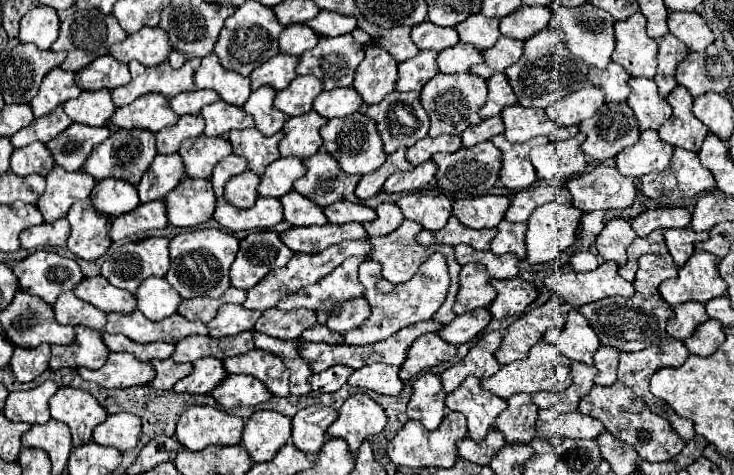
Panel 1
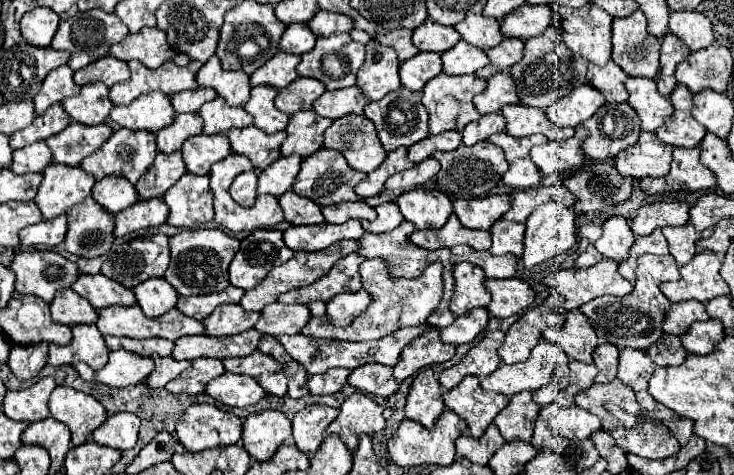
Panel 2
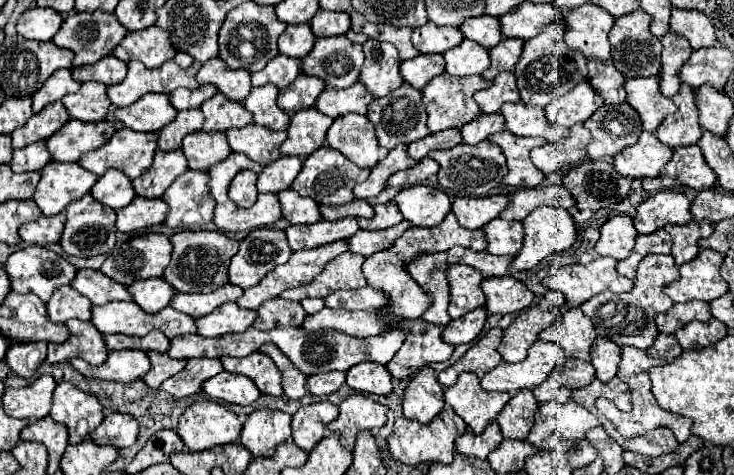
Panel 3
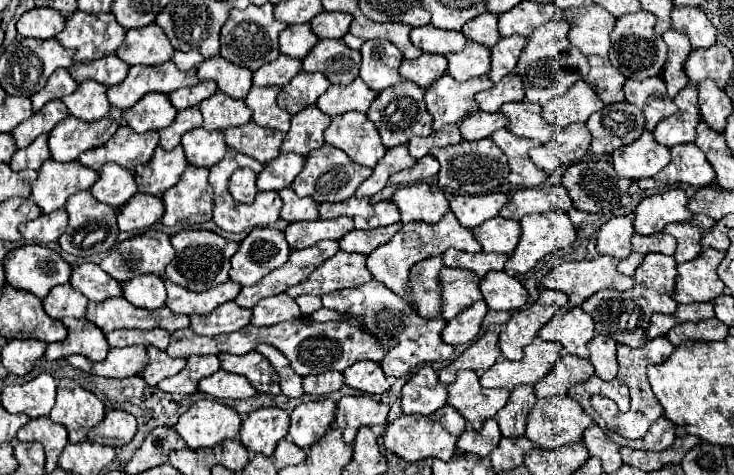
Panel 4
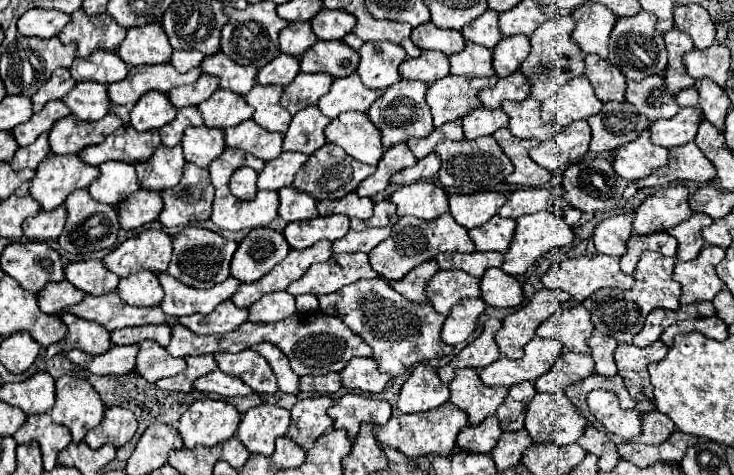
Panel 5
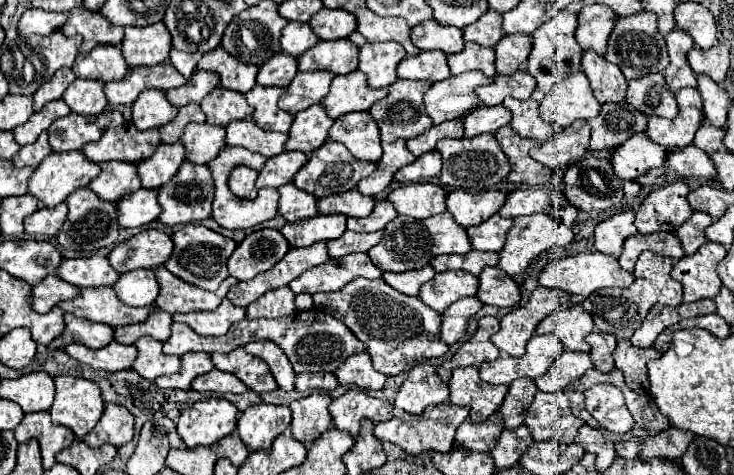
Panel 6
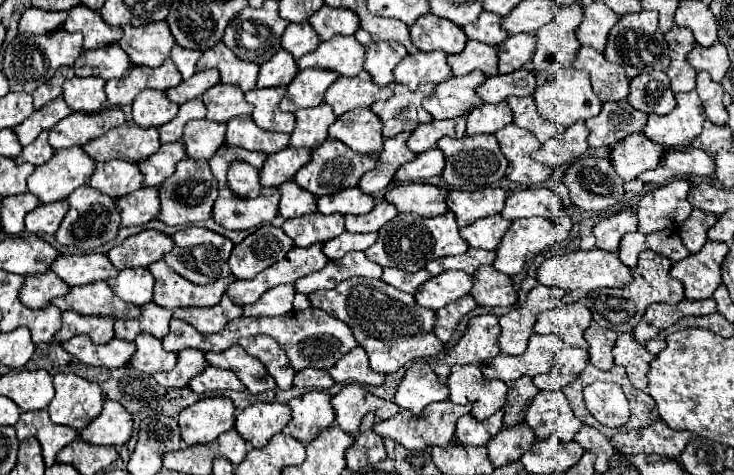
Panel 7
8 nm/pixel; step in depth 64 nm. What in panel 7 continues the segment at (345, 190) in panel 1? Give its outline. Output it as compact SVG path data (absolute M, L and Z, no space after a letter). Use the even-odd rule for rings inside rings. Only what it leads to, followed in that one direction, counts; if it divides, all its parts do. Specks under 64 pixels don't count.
M328 138L320 148L312 150L312 160L296 172L294 180L300 188L312 192L314 196L326 196L332 192L340 192L344 188L358 186L358 180L362 174L372 170L376 166L376 160L372 156L362 156L360 152L352 152L344 142L338 142L334 138Z

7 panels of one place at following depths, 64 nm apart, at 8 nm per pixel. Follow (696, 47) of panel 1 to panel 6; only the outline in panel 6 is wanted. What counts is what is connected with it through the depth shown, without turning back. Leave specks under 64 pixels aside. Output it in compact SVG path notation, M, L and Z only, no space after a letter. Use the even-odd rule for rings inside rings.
M698 2L678 4L674 10L674 20L680 30L688 32L694 38L696 46L712 48L716 44L714 16L702 4L698 4Z

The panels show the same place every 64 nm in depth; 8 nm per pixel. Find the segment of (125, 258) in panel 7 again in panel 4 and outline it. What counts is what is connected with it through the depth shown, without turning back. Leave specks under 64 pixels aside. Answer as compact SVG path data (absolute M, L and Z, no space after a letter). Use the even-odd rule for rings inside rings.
M148 230L112 248L110 254L100 262L100 268L118 282L140 274L154 274L162 278L172 256L174 248L170 244L170 236L158 230Z

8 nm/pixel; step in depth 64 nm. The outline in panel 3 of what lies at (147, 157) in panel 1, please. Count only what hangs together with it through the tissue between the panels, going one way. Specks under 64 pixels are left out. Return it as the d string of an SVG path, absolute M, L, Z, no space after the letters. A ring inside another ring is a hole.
M120 128L102 148L86 152L78 164L96 176L102 176L108 168L118 168L134 180L152 164L154 152L158 150L156 142L156 132L134 132L130 128Z

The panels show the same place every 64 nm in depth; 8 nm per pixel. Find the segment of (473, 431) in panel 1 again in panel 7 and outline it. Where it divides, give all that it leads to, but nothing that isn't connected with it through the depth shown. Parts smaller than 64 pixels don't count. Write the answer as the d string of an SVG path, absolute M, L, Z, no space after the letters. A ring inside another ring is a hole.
M476 364L454 366L448 376L450 400L454 404L472 404L472 416L484 420L506 402L508 386L502 380L488 380Z

